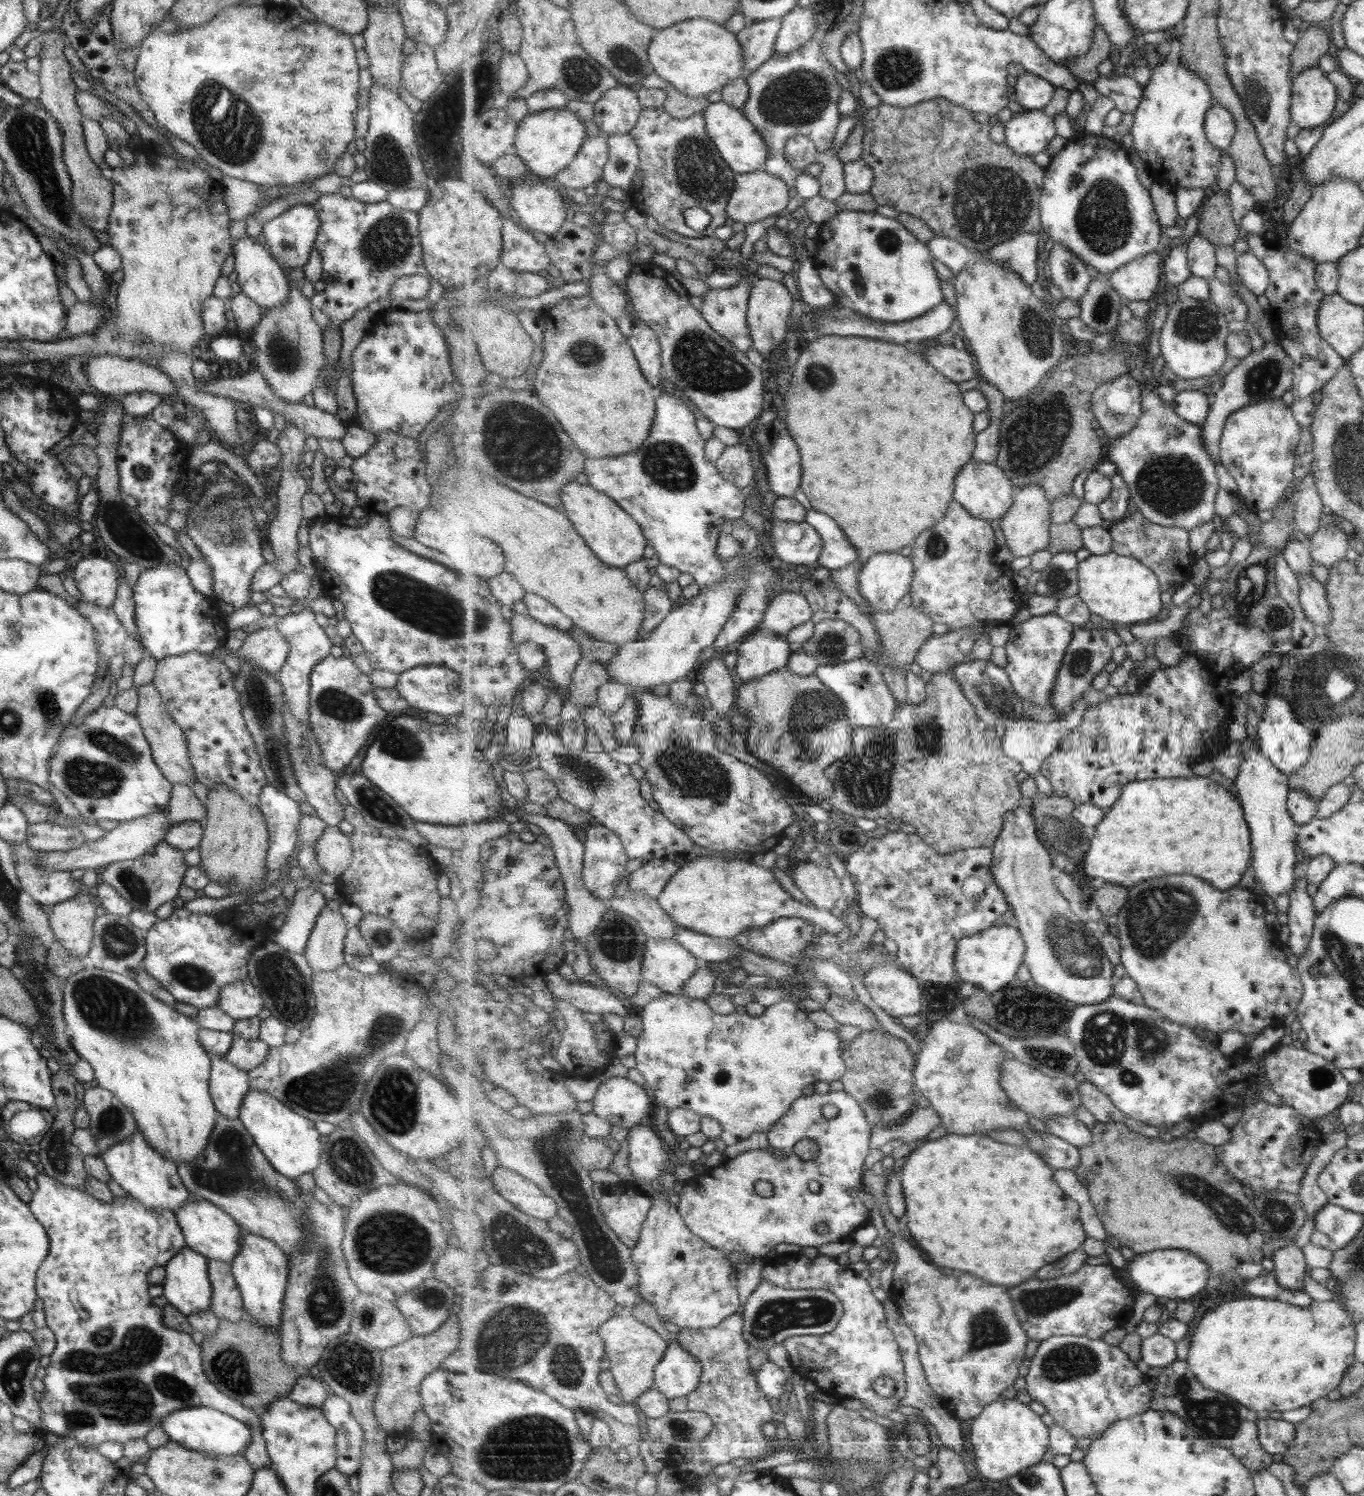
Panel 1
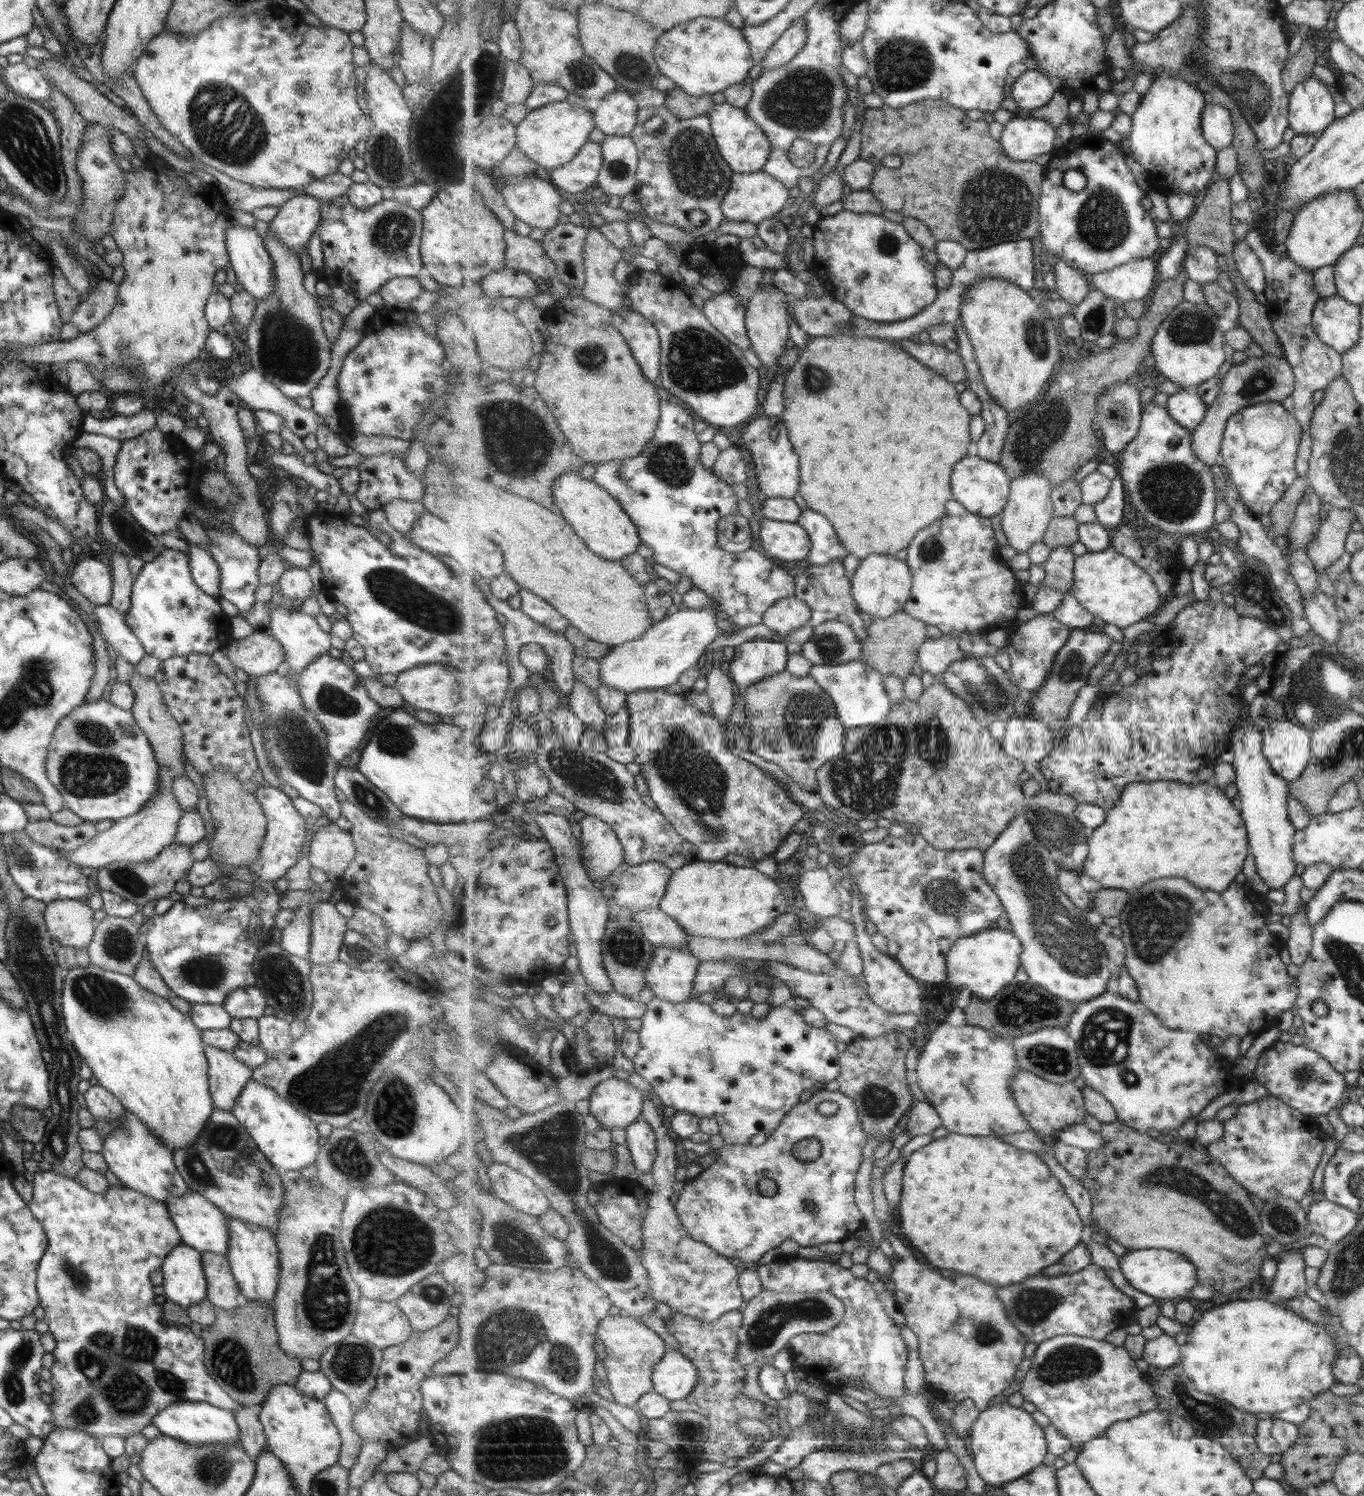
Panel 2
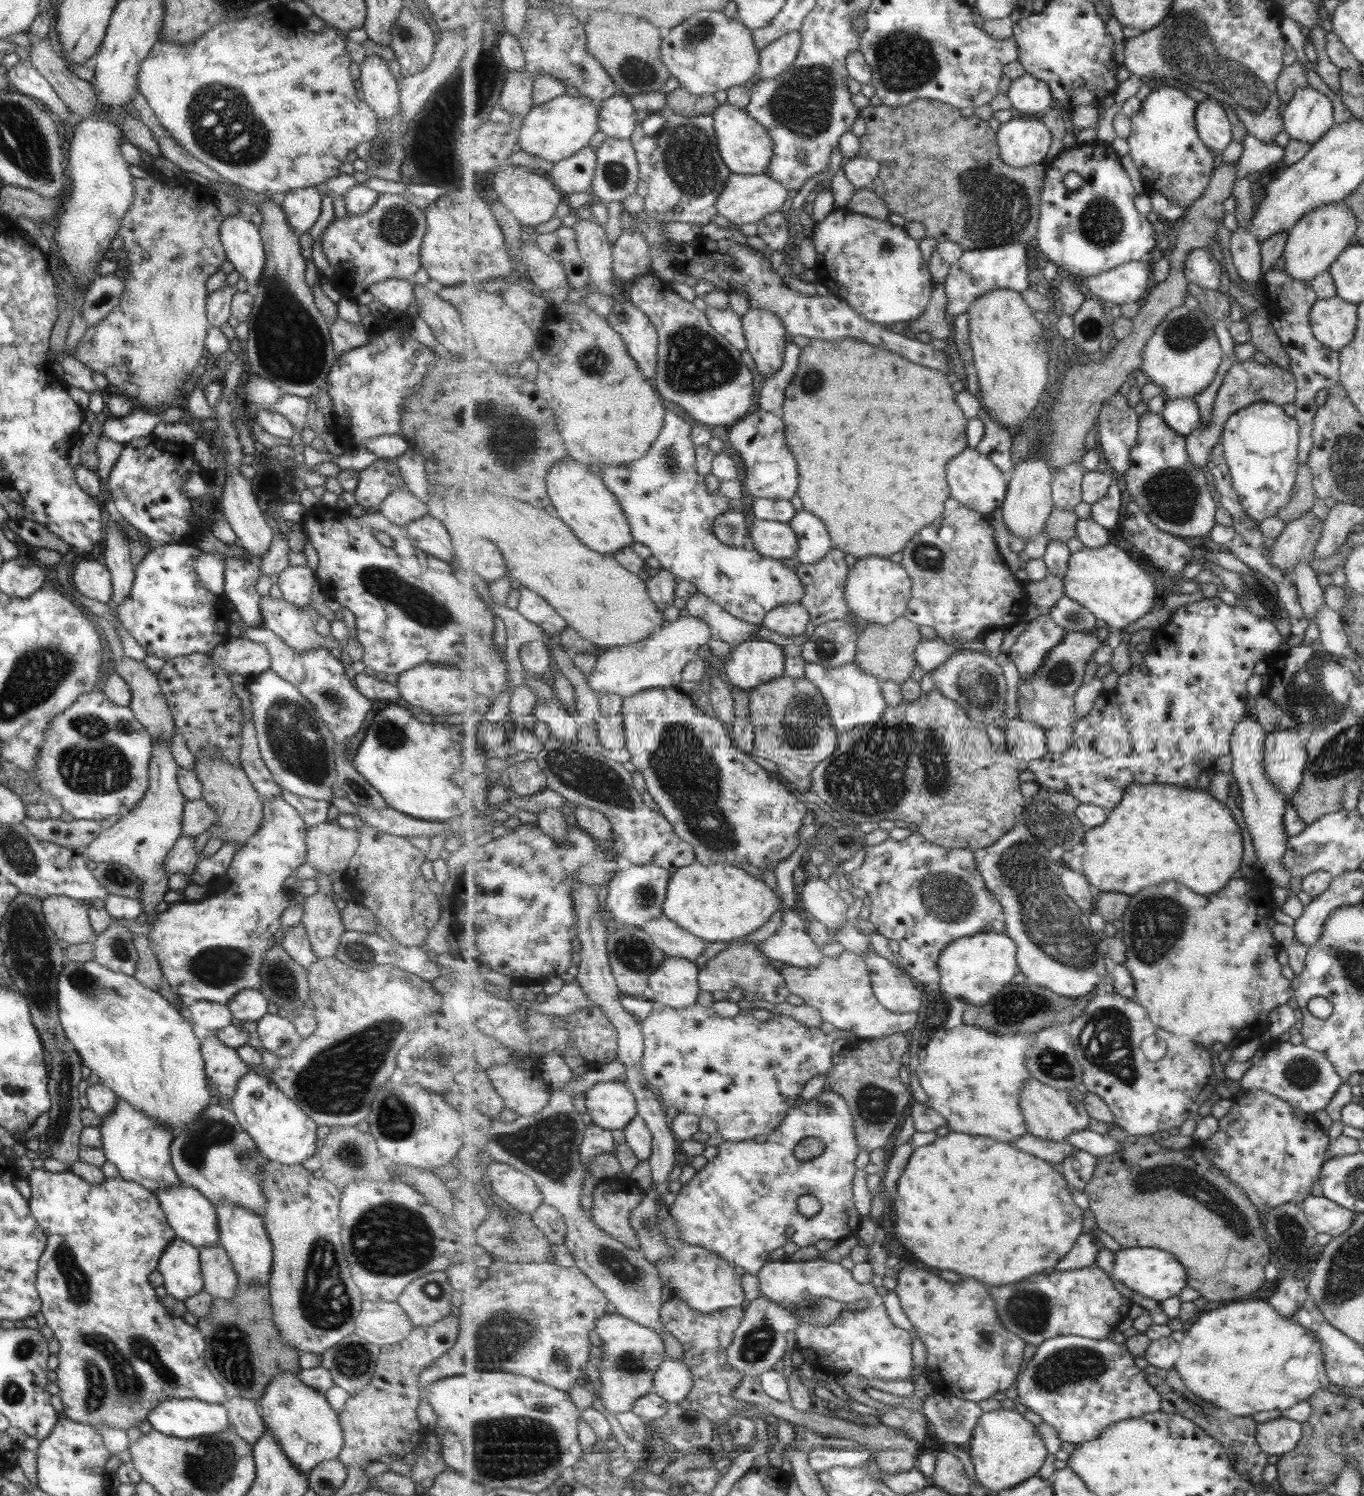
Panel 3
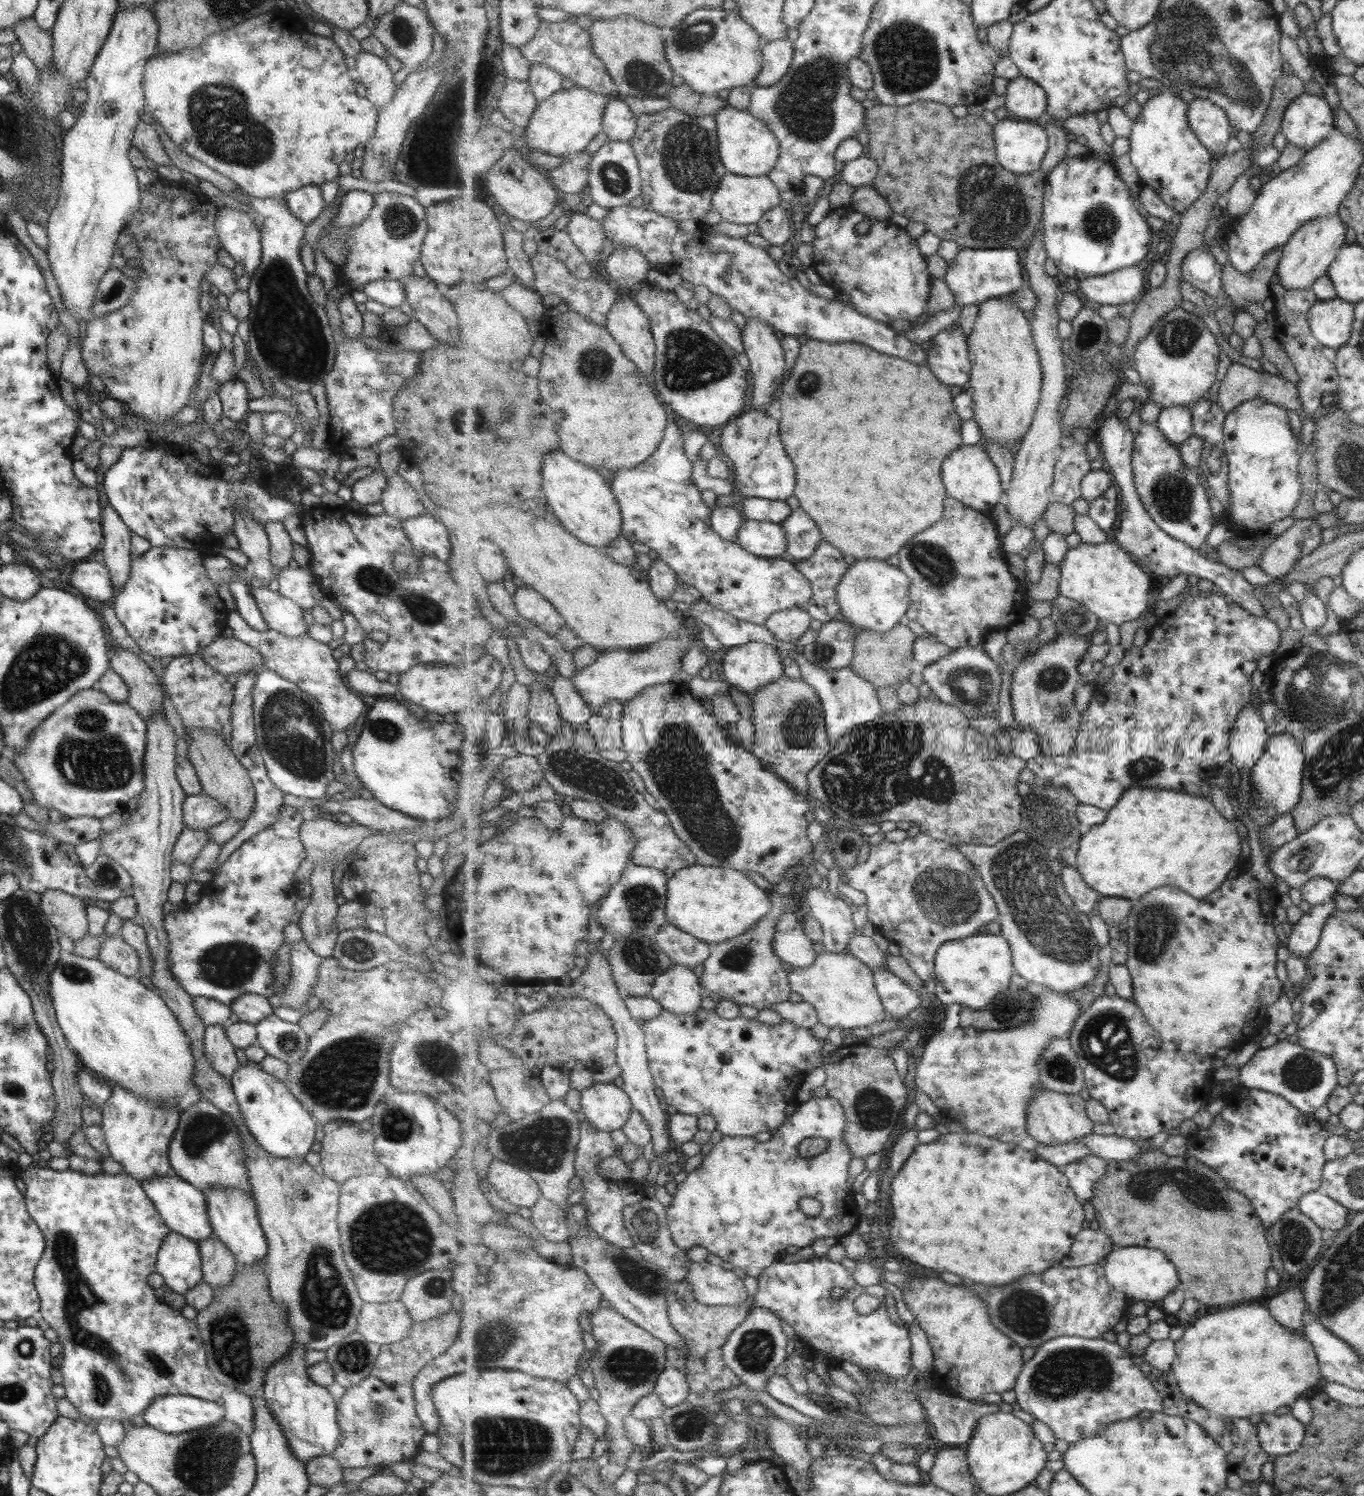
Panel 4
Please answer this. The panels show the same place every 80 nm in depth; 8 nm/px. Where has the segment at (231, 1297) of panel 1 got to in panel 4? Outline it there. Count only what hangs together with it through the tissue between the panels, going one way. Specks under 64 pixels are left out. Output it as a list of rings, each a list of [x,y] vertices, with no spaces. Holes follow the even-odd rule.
[[[213,1233],[198,1242],[202,1279],[215,1287],[225,1286],[234,1275],[236,1262],[232,1252]]]

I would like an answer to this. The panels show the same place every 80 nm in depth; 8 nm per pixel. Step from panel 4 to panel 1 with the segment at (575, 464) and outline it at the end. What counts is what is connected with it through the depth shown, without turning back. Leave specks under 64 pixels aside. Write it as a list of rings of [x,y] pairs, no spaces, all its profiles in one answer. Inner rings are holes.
[[[568,482],[562,488],[562,501],[566,515],[574,523],[575,529],[582,534],[587,545],[595,552],[602,562],[611,568],[625,570],[633,562],[645,560],[645,546],[649,546],[645,532],[640,524],[619,506],[615,499],[603,494],[591,485]]]

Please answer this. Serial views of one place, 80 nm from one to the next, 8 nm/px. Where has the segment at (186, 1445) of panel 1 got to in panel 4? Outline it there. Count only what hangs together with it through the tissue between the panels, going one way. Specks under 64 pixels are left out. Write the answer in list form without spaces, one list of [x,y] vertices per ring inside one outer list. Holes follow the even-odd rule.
[[[174,1394],[155,1397],[142,1412],[145,1424],[165,1434],[199,1430],[223,1419],[224,1409],[215,1401]]]

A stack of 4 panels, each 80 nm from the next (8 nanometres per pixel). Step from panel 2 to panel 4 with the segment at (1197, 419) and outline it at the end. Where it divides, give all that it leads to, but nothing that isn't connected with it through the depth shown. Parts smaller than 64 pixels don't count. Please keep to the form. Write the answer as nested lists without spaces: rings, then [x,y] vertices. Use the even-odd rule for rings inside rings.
[[[1175,405],[1162,409],[1158,418],[1158,427],[1173,444],[1182,445],[1193,435],[1192,422],[1191,408]]]

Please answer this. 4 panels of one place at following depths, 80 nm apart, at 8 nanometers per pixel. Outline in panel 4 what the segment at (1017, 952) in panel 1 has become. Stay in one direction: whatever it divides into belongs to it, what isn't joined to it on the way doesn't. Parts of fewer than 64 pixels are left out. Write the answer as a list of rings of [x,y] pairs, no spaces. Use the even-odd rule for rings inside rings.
[[[1001,934],[998,935],[973,935],[962,939],[947,941],[936,954],[935,974],[937,985],[934,992],[943,1006],[958,1004],[973,1010],[986,1009],[992,1006],[994,998],[1009,990],[1011,976],[1016,971],[1010,942]]]

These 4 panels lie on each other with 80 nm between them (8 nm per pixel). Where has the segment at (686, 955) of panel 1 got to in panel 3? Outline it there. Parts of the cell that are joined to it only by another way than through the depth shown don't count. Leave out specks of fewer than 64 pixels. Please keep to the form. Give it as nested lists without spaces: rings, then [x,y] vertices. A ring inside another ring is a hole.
[[[667,954],[663,964],[650,976],[654,1001],[671,1006],[671,1009],[693,1007],[701,992],[699,973],[694,960]]]

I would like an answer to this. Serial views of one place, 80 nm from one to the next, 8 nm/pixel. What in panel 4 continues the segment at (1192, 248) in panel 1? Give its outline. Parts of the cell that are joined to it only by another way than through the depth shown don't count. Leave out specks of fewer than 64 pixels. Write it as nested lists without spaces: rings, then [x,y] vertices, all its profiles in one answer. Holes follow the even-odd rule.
[[[1200,247],[1192,250],[1183,261],[1182,275],[1185,281],[1199,287],[1211,296],[1221,296],[1222,265],[1207,248]]]

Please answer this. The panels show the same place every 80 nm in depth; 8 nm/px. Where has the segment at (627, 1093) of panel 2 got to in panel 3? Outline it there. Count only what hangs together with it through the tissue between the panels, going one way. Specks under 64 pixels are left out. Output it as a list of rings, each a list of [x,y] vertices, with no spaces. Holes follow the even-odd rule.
[[[625,1082],[595,1084],[585,1099],[592,1122],[605,1130],[623,1131],[638,1116],[638,1099]]]

